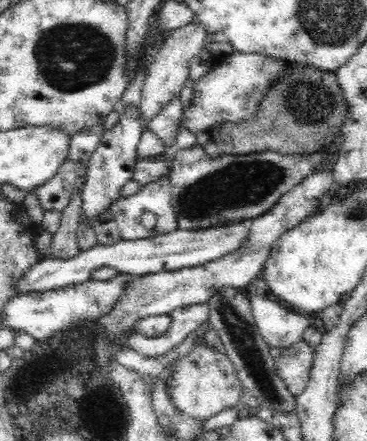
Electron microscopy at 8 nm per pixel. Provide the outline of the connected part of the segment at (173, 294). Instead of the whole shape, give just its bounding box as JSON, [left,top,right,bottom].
[97,168,334,339]

